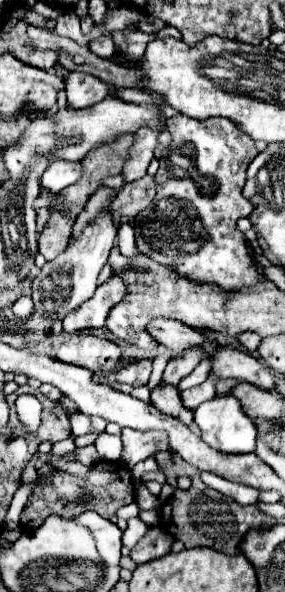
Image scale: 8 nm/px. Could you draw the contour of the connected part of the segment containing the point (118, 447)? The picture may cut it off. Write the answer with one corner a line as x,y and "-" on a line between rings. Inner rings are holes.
101,434
95,442
95,448
101,456
101,460
119,460
121,452
123,452
123,444
119,436
111,436
111,434

